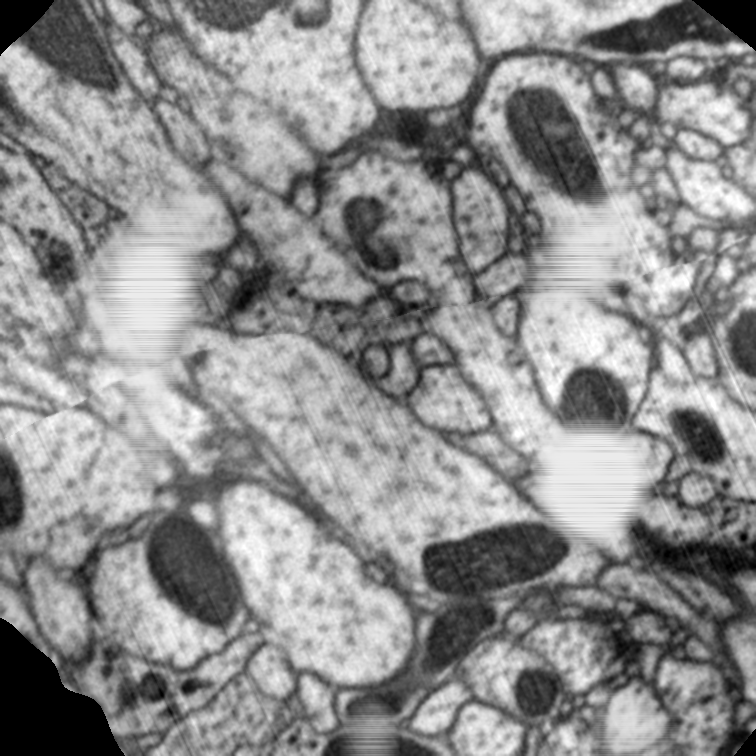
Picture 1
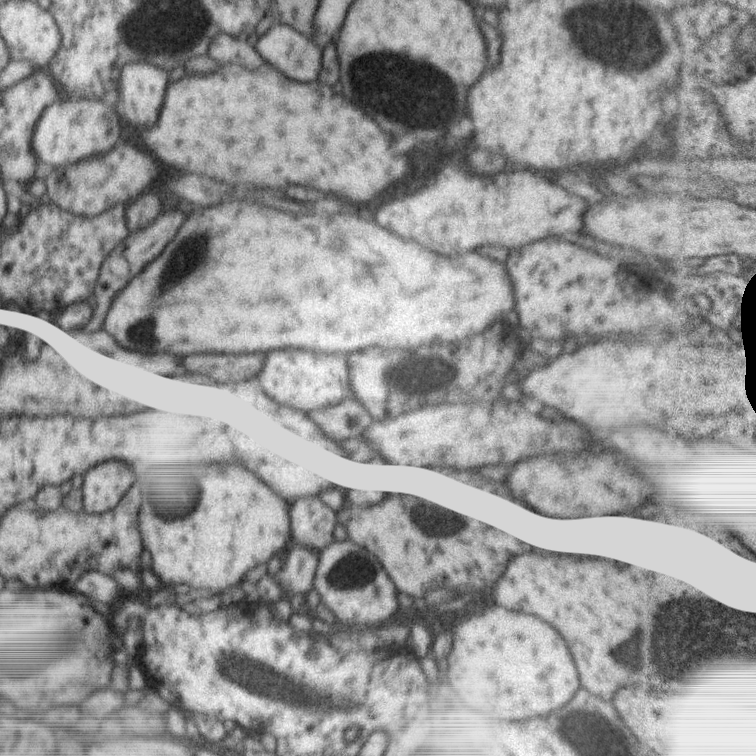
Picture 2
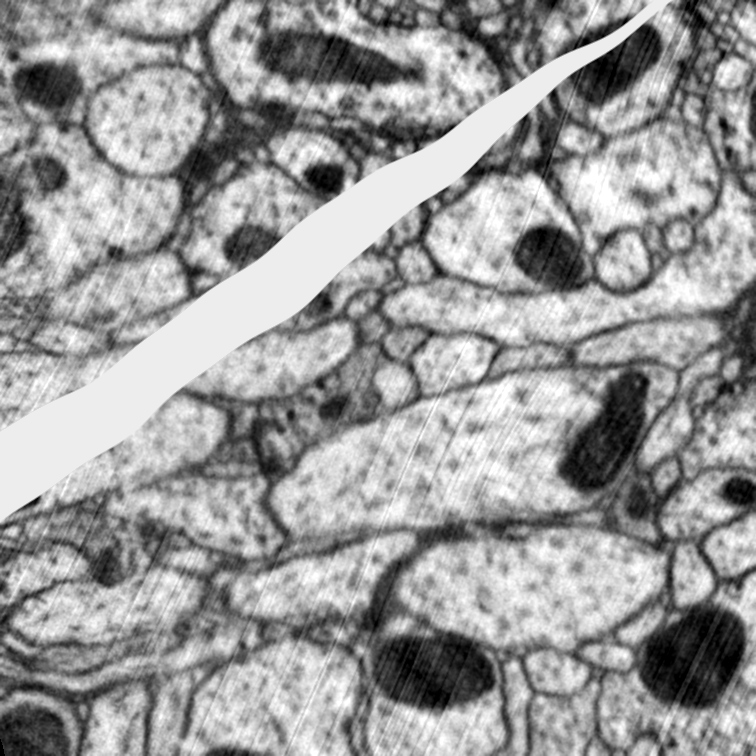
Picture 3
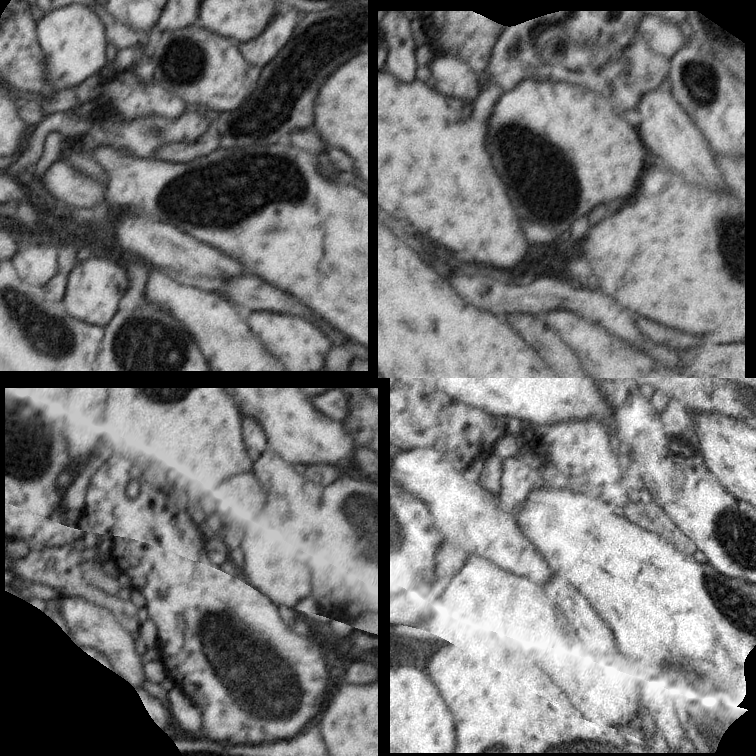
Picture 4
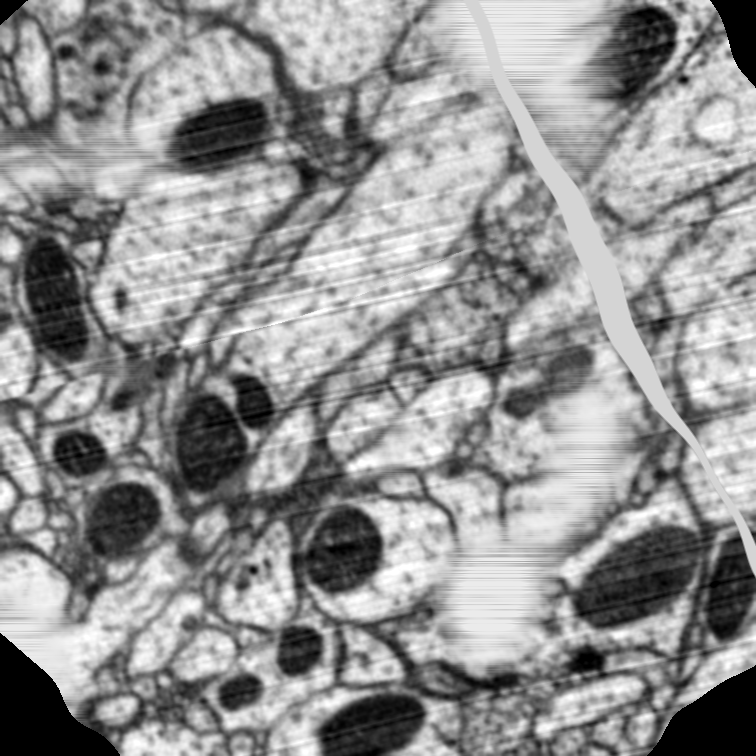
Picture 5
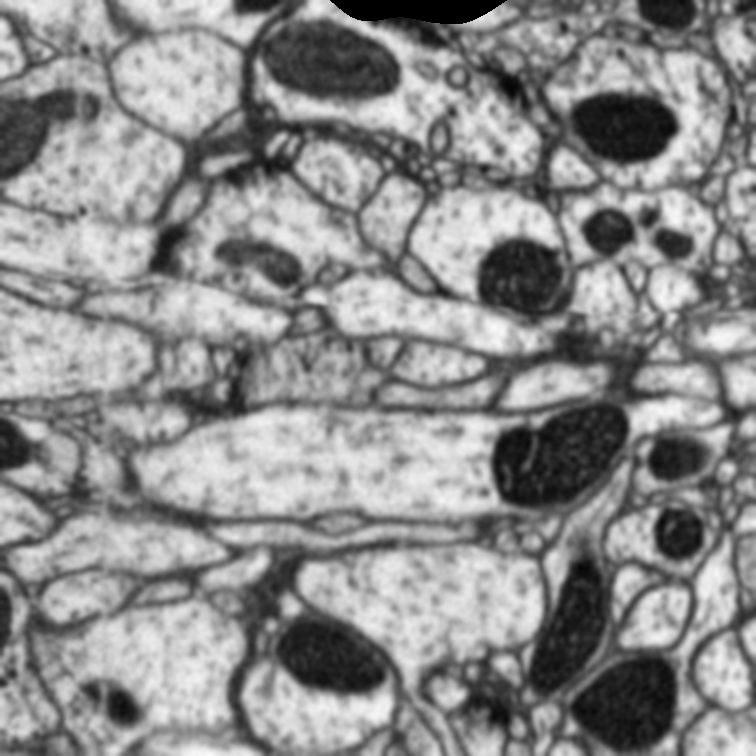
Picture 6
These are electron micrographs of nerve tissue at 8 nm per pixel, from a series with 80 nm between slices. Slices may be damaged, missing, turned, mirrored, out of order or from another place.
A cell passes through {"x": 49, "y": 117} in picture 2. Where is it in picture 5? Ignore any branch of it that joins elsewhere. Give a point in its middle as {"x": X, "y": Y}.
{"x": 1, "y": 372}

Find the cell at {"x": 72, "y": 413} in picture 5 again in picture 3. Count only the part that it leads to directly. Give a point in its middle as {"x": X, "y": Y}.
{"x": 694, "y": 582}

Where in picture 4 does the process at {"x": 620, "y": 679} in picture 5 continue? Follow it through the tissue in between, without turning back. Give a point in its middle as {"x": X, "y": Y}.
{"x": 91, "y": 624}

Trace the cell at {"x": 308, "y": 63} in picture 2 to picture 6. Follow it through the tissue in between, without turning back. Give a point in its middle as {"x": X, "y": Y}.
{"x": 452, "y": 695}

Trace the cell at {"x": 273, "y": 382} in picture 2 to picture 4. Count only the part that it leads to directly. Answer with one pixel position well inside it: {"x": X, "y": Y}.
{"x": 299, "y": 345}

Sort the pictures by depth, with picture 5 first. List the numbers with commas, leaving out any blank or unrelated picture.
5, 6, 4, 1, 3, 2

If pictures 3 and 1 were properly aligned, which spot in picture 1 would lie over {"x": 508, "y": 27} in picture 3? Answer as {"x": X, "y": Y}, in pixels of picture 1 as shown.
{"x": 745, "y": 270}

